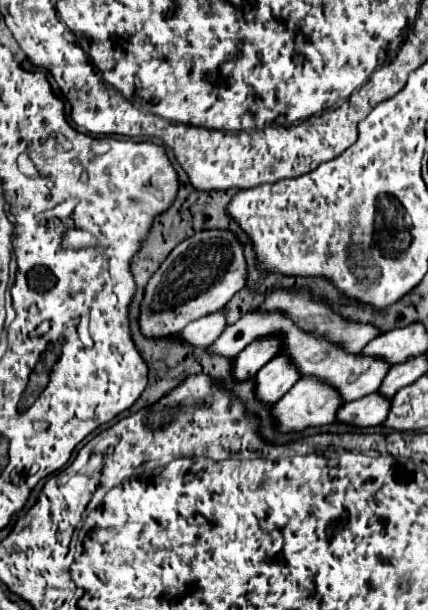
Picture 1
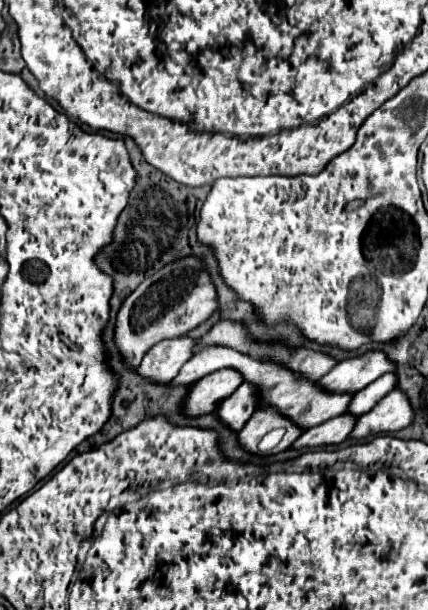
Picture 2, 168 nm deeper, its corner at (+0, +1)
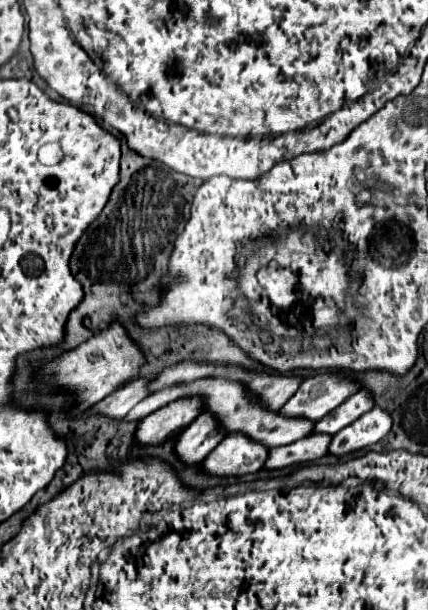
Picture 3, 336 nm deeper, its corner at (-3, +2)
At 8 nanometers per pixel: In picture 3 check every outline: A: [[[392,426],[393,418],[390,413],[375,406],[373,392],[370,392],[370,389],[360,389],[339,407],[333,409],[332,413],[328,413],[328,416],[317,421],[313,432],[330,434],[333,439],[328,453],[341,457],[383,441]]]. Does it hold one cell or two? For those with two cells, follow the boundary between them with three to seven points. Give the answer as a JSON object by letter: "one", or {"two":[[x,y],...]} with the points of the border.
{"A":{"two":[[375,406],[353,422],[332,436]]}}

